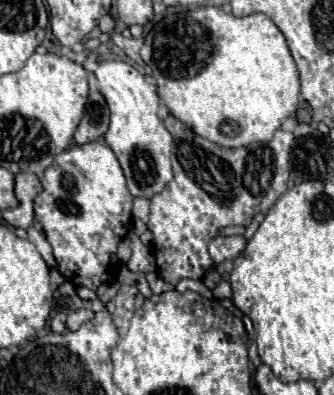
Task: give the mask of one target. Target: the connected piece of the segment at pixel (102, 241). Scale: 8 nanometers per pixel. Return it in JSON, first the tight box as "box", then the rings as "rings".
{"box":[34,141,132,289],"rings":[[[92,141],[86,145],[72,145],[62,151],[54,163],[44,171],[44,191],[34,199],[34,215],[42,223],[44,235],[54,249],[58,269],[72,285],[98,289],[108,279],[108,267],[116,261],[118,243],[126,237],[132,224],[132,195],[126,187],[122,167],[106,143]]]}

